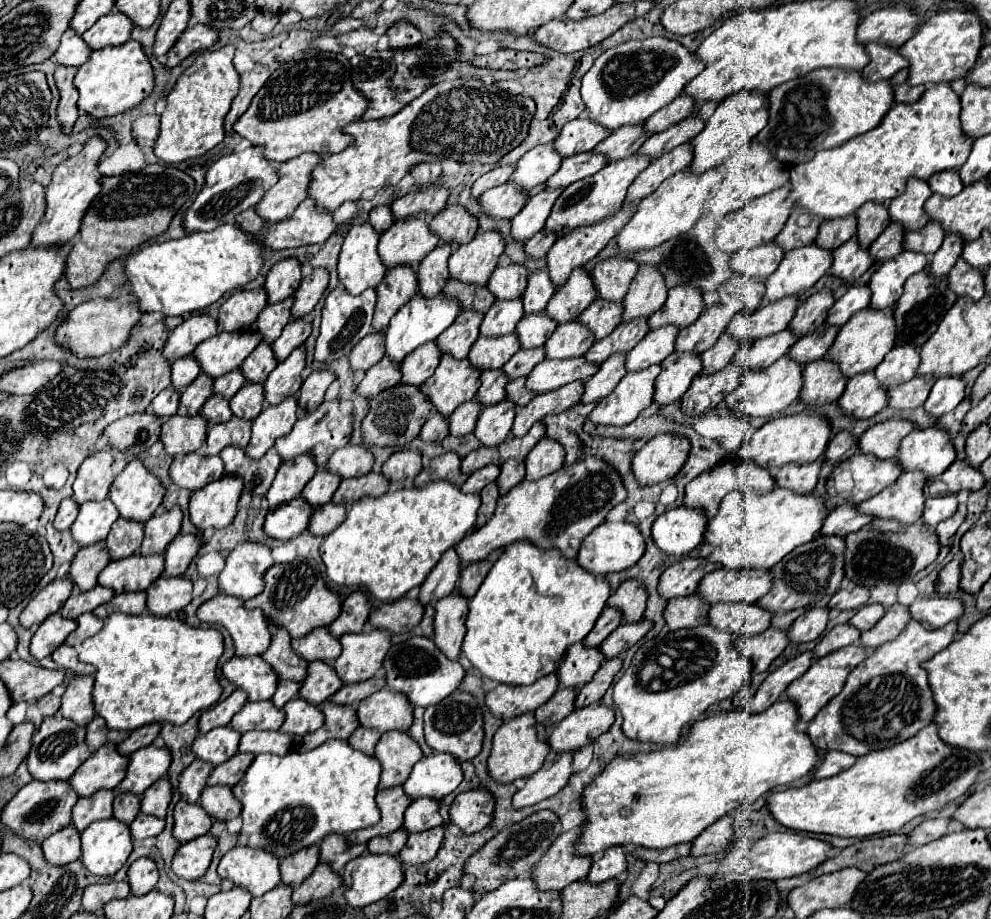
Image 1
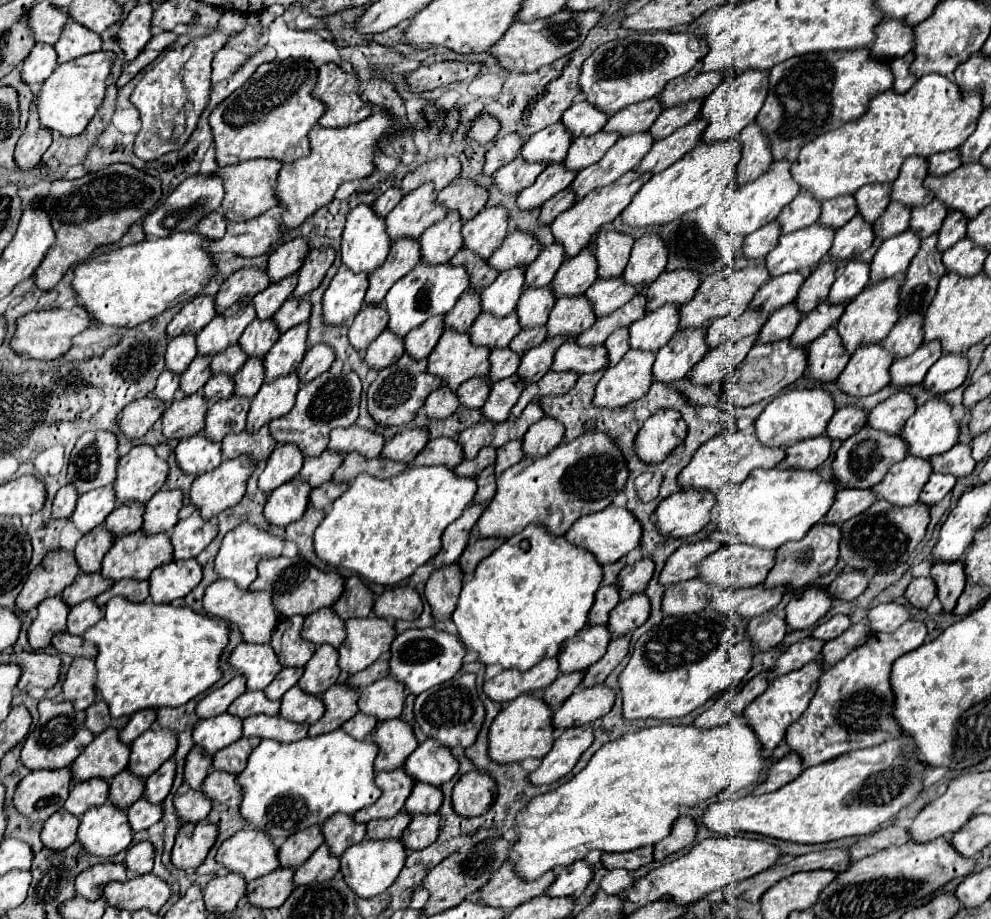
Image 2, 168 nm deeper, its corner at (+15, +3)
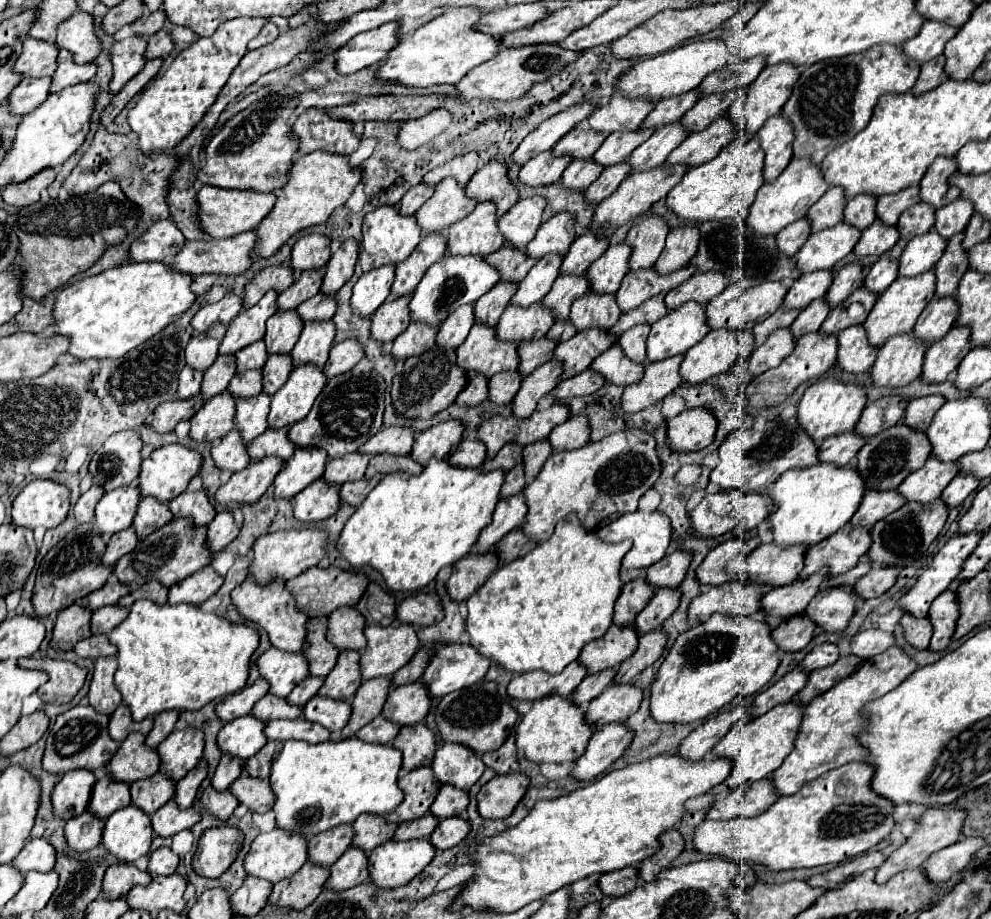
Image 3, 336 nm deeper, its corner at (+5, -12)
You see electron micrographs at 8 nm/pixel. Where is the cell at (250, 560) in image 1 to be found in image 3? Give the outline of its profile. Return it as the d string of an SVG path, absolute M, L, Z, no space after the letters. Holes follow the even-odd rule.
M299 529L299 531L279 531L267 533L259 537L251 547L251 563L249 563L249 577L259 583L261 587L273 583L275 579L293 579L295 575L303 573L305 569L317 565L325 559L325 541L327 533L321 529Z

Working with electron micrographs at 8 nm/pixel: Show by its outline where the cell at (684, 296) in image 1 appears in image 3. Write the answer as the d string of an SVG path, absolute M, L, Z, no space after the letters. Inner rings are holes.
M709 271L707 275L695 273L691 279L681 283L675 291L669 291L665 295L665 305L669 311L675 311L675 307L681 307L683 303L695 301L699 305L707 305L713 297L717 297L725 287L729 279L725 275Z

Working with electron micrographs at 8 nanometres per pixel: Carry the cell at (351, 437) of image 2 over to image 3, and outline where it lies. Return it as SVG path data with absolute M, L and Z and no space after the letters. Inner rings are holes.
M387 427L383 431L379 431L377 435L373 435L365 445L361 445L357 449L357 453L363 455L409 455L411 445L415 441L415 435L411 429L405 427Z

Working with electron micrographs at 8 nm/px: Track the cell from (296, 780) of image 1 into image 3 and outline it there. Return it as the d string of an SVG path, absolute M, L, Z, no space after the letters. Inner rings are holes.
M357 737L343 739L343 741L329 741L309 745L303 741L287 741L271 765L271 789L275 793L275 821L277 827L287 833L303 835L311 839L323 831L329 831L343 823L353 823L361 813L369 815L385 815L391 813L401 801L403 791L397 785L397 773L401 769L401 753L391 745L377 745L365 743Z

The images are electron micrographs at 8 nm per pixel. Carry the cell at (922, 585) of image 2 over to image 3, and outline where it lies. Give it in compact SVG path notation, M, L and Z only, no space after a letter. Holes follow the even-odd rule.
M905 613L901 619L901 625L905 629L905 639L919 649L929 647L929 639L933 635L933 625L929 621L929 617L923 619L915 619L911 613Z

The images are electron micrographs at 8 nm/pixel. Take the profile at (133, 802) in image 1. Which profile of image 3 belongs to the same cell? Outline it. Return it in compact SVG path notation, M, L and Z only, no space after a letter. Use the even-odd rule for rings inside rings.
M161 773L131 783L131 805L139 807L145 813L153 813L159 807L163 807L167 801L171 801L175 793L175 783Z

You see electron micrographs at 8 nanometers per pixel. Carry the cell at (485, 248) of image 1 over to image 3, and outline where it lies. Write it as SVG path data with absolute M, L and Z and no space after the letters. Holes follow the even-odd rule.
M541 197L517 201L499 219L499 231L503 231L505 243L517 249L525 249L525 245L535 237L543 221L543 209L545 209L545 199Z

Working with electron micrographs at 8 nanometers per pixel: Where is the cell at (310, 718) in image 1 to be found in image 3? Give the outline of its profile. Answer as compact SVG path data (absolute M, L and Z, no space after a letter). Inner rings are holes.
M313 697L303 707L303 719L327 727L335 737L347 725L351 717L351 705L347 701L333 701L327 697Z

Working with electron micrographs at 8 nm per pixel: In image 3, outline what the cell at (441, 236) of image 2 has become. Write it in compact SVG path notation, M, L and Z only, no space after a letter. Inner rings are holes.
M479 203L471 215L447 229L449 255L487 257L503 245L503 235L497 229L495 203Z

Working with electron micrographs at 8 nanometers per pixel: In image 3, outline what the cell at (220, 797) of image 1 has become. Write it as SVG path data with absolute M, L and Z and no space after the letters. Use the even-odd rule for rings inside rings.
M241 775L239 779L235 779L235 783L231 783L229 791L239 799L241 805L249 807L249 811L253 813L265 813L271 809L273 795L267 779L251 779L249 775Z

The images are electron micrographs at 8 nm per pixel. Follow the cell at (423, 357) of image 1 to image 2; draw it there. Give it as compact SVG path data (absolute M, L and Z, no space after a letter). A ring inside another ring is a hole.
M433 316L429 320L425 320L425 324L421 324L421 328L413 328L413 332L409 332L409 336L405 336L405 352L415 358L427 358L429 352L435 348L437 340L441 338L443 330L445 330L445 316Z

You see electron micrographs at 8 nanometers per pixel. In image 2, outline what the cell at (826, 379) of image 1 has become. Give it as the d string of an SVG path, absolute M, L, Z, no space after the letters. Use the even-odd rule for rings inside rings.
M835 326L825 330L817 340L809 344L809 376L813 380L835 380L839 378L839 372L847 366L851 354L845 352L841 344L841 336L837 336Z

